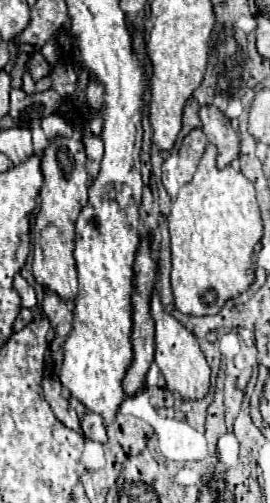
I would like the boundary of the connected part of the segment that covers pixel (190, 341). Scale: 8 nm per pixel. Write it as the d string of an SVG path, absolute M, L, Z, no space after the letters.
M156 289L150 299L150 313L156 323L156 357L154 357L154 361L158 363L162 375L168 383L168 389L176 391L180 397L186 397L186 399L202 399L210 387L210 367L204 359L204 353L200 351L198 339L180 321L176 321L174 317L170 317L164 311Z

